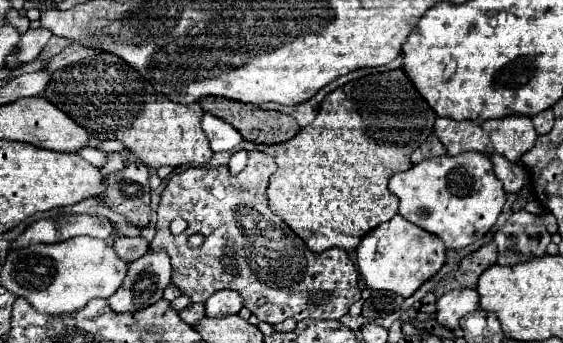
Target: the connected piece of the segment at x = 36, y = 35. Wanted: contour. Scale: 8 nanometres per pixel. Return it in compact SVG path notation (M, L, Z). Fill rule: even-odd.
M41 28L29 29L26 34L22 34L20 42L16 44L16 60L22 62L22 64L32 62L32 60L40 54L42 46L44 46L51 37L52 34L50 34L48 30L41 30Z

